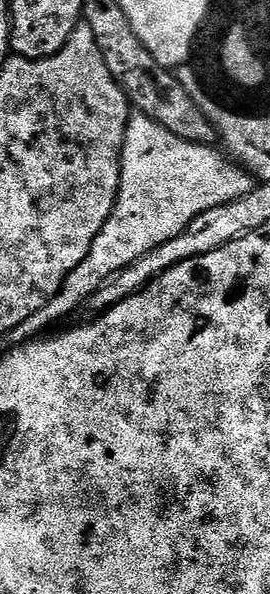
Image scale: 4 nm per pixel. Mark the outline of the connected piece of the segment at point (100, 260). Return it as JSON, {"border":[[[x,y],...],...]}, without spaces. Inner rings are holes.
{"border":[[[134,113],[125,129],[125,146],[121,149],[121,187],[111,216],[103,224],[99,236],[95,236],[95,244],[91,244],[91,252],[83,264],[67,276],[61,291],[38,314],[19,327],[20,333],[37,336],[45,332],[40,330],[63,321],[84,302],[86,305],[108,278],[147,252],[159,248],[159,244],[167,244],[167,240],[179,236],[195,216],[247,196],[254,185],[249,171],[226,157],[220,149],[183,140],[175,136],[175,132],[167,132],[167,128],[153,118]]]}

